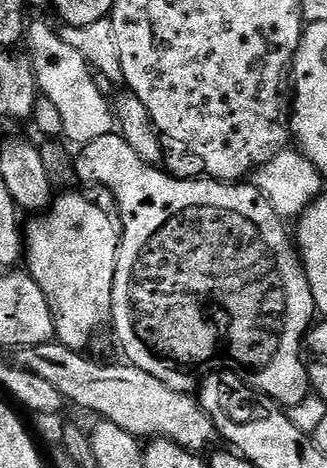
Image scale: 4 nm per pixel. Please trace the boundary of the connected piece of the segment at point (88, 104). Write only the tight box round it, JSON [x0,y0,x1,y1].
[26,22,113,145]

